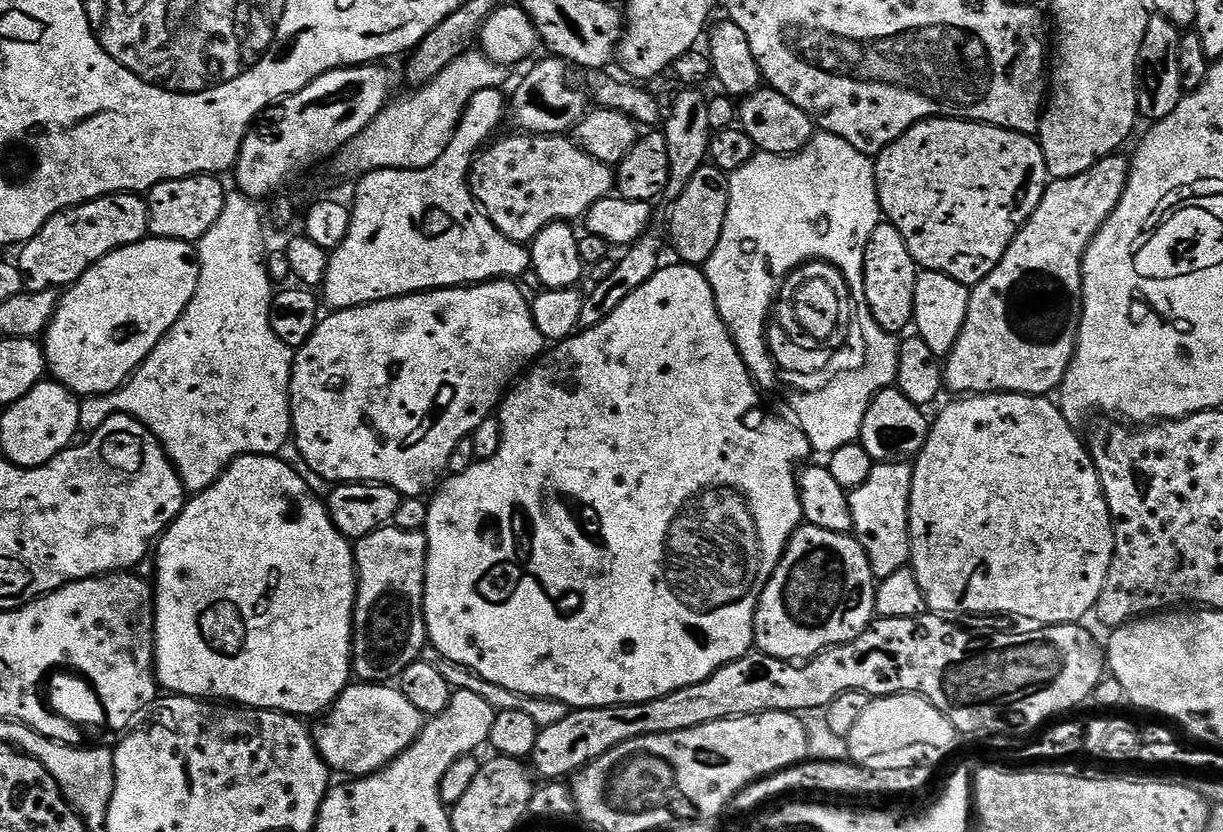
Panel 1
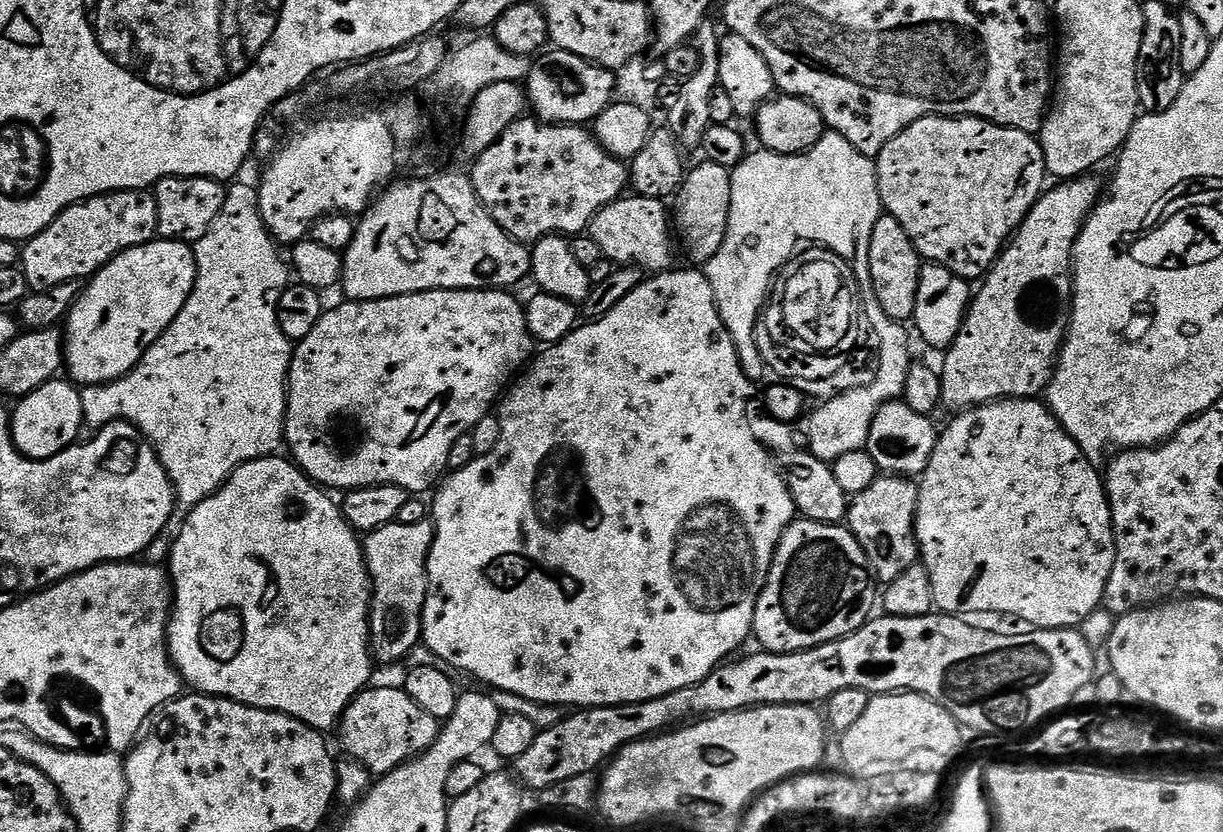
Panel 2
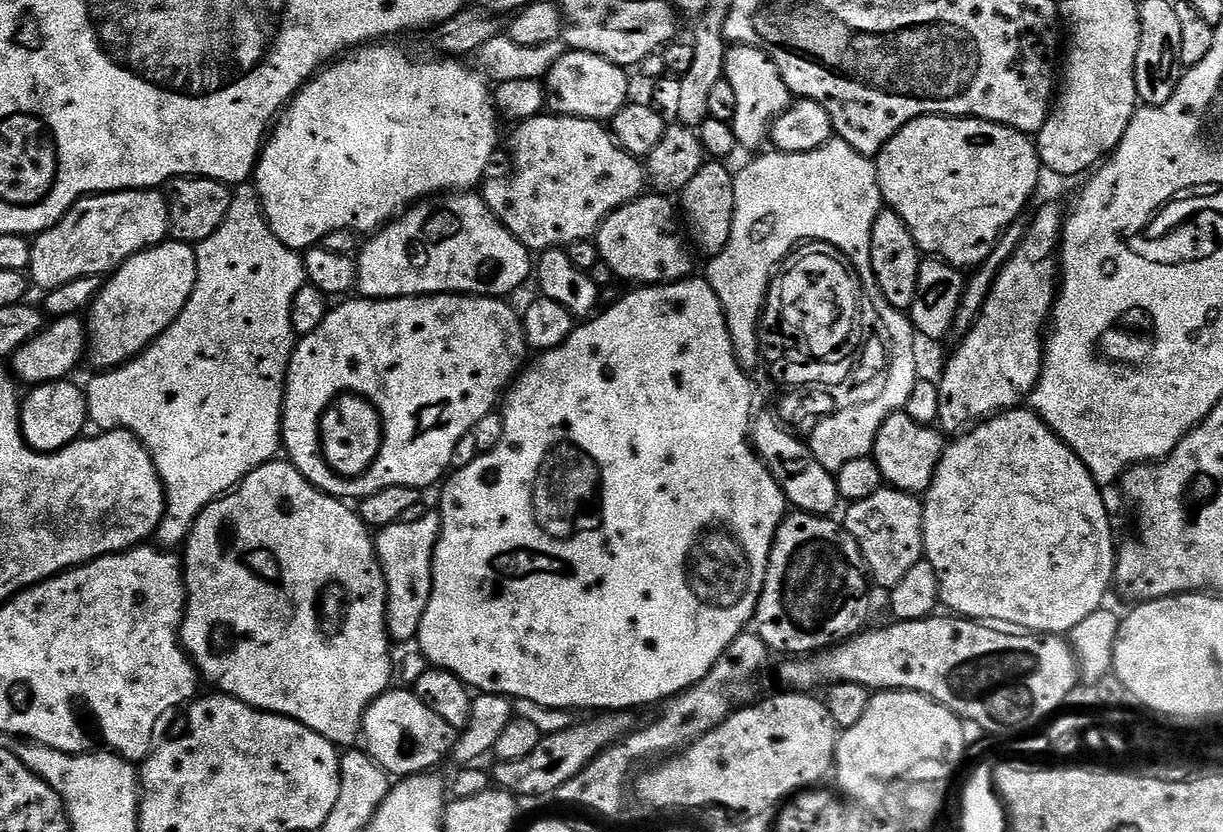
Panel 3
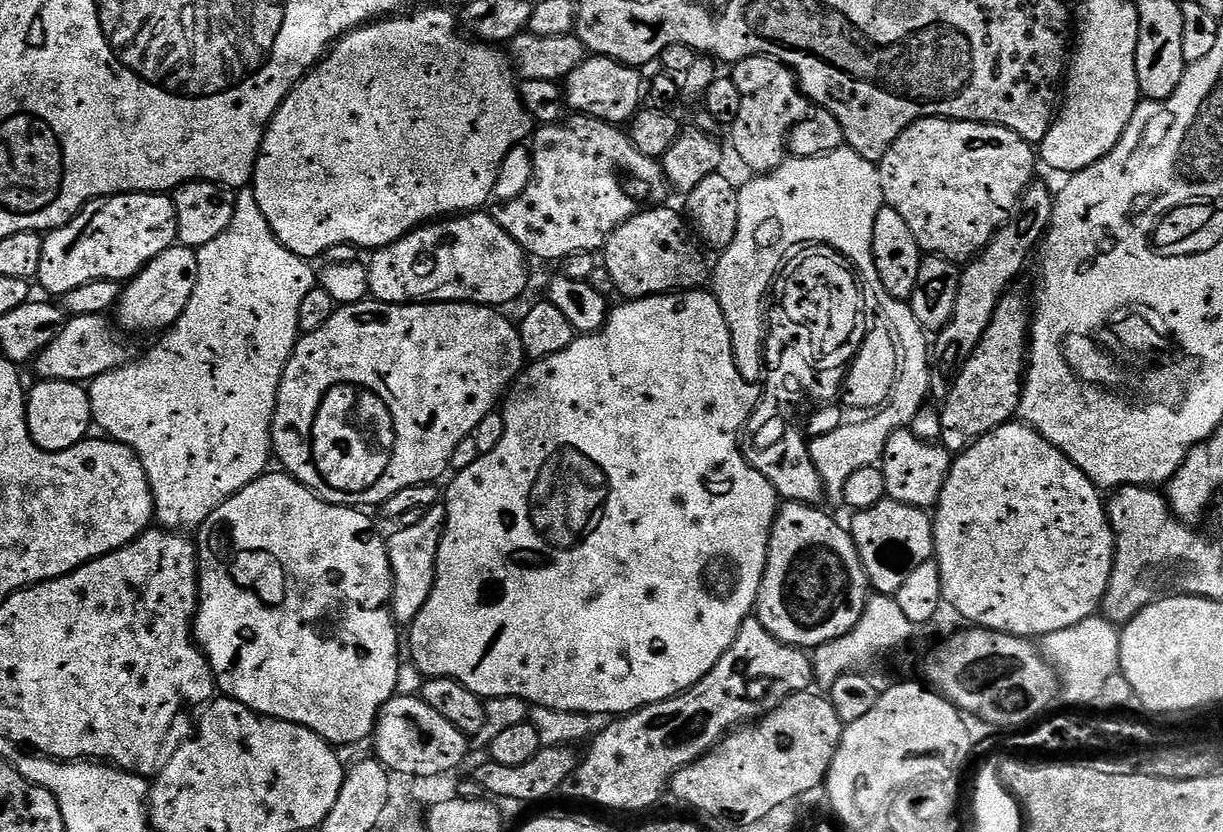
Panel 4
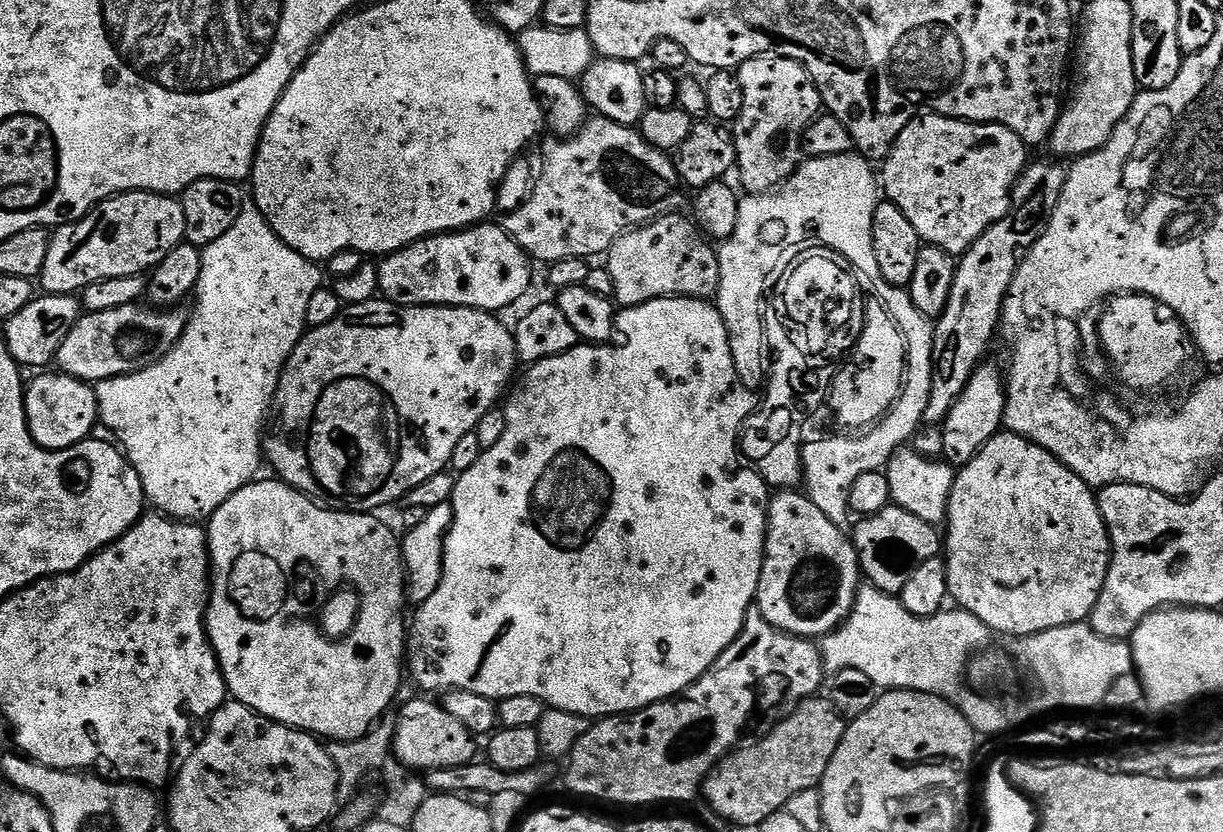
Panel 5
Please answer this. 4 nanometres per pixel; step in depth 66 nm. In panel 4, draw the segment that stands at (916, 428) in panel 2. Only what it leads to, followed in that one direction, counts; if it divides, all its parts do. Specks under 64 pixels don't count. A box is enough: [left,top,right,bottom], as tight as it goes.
[882,427,953,509]

